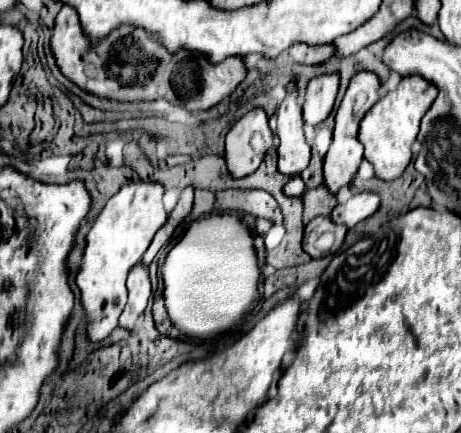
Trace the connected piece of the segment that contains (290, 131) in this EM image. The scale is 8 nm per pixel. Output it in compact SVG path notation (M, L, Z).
M289 81L287 97L277 109L277 135L279 135L279 171L297 175L309 165L309 145L303 135L303 113L299 105L297 81Z

